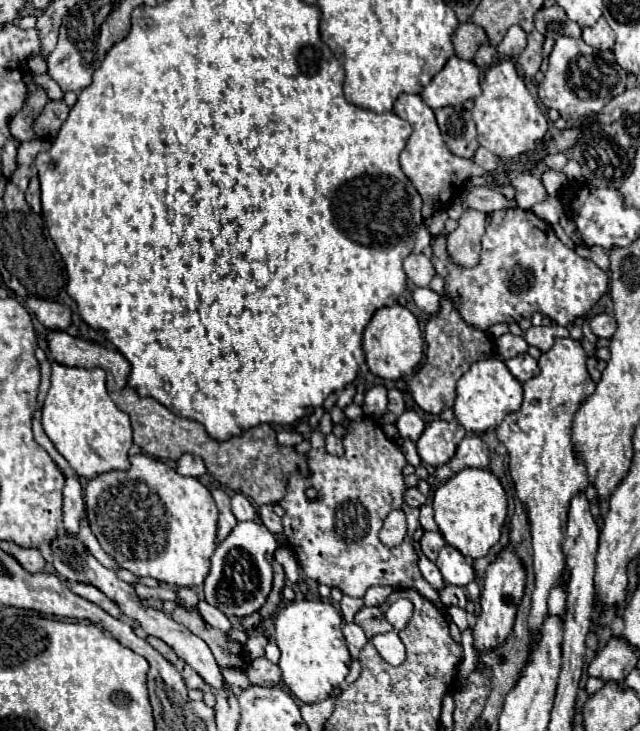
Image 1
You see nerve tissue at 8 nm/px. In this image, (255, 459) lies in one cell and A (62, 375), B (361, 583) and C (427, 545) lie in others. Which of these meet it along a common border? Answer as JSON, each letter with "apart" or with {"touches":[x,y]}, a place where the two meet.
{"A":{"touches":[106,388]},"B":{"touches":[291,474]},"C":"apart"}

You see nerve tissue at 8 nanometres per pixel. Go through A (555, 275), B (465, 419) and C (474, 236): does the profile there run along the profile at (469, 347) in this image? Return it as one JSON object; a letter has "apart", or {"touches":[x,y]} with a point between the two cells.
{"A":{"touches":[457,306]},"B":{"touches":[466,372]},"C":"apart"}

